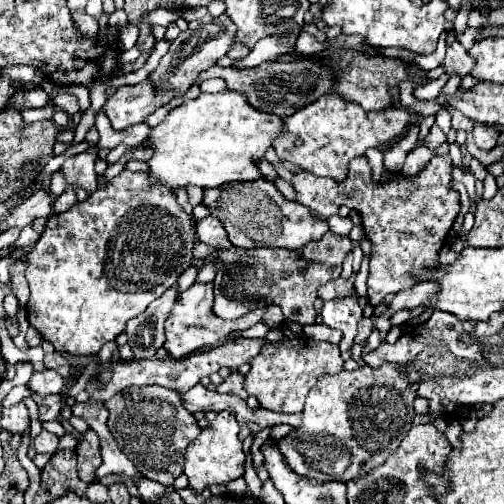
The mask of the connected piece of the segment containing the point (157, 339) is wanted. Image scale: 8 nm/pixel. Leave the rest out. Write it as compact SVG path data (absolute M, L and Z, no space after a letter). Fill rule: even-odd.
M167 289L161 297L157 297L139 317L127 321L127 337L129 347L137 359L153 359L157 349L163 345L163 323L167 321L173 303L177 301L177 289Z

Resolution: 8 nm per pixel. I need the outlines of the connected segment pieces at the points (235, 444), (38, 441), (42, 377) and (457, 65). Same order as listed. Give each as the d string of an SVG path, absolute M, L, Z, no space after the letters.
M221 411L205 429L201 429L199 437L193 439L185 451L185 475L189 477L189 487L193 487L197 493L213 483L229 483L233 479L243 477L245 469L245 453L241 449L239 441L239 423L235 419L233 411Z
M41 431L35 439L33 439L33 449L35 453L55 453L57 451L57 445L59 445L59 437L57 435L51 435L49 431Z
M49 369L43 371L33 371L31 379L29 379L29 389L33 393L37 393L39 397L51 395L51 393L61 393L63 391L63 377L59 373L53 373Z
M451 31L451 41L447 41L447 55L443 61L445 73L449 77L459 75L459 77L467 77L473 69L473 57L469 55L469 51L455 41L455 33Z

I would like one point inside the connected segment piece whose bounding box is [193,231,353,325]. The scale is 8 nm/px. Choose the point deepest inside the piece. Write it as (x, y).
(249, 277)

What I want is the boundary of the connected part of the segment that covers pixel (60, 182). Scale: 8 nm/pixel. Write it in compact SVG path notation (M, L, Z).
M59 170L54 172L52 174L51 185L49 188L52 197L51 205L53 205L57 198L65 191L66 187L67 183L65 181L63 173L61 173Z

